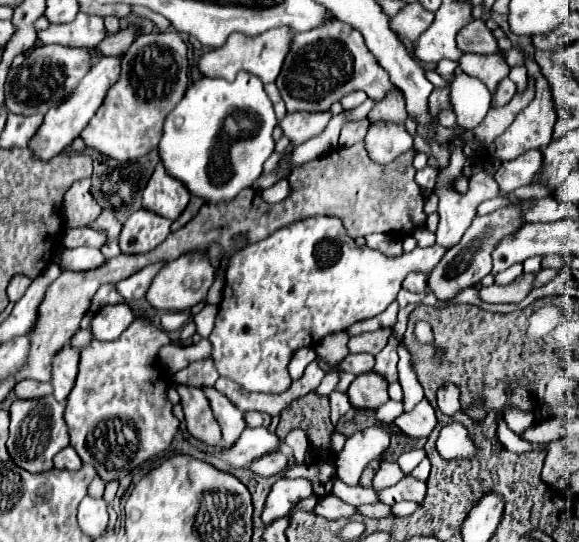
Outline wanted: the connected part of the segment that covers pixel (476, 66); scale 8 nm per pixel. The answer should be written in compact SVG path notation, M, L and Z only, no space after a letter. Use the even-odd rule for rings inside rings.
M464 54L458 64L464 74L484 82L492 96L494 96L498 82L506 78L510 72L510 66L494 54Z

